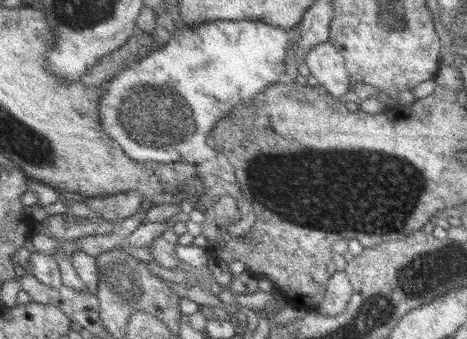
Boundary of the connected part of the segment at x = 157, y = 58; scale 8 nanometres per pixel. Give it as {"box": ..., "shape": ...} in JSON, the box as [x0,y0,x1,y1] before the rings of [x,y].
{"box":[98,20,291,234],"shape":[[[226,20],[183,26],[170,36],[168,42],[159,45],[159,48],[146,54],[143,59],[129,64],[105,84],[105,94],[99,98],[98,106],[101,128],[134,161],[173,163],[182,160],[195,166],[207,198],[217,202],[220,196],[229,195],[237,200],[241,224],[237,224],[237,230],[231,230],[231,234],[248,234],[259,224],[259,220],[254,208],[243,200],[236,180],[234,161],[220,155],[206,140],[216,123],[229,112],[234,112],[239,105],[249,102],[250,98],[268,86],[287,80],[284,60],[290,39],[291,33],[281,27],[257,21]]]}

